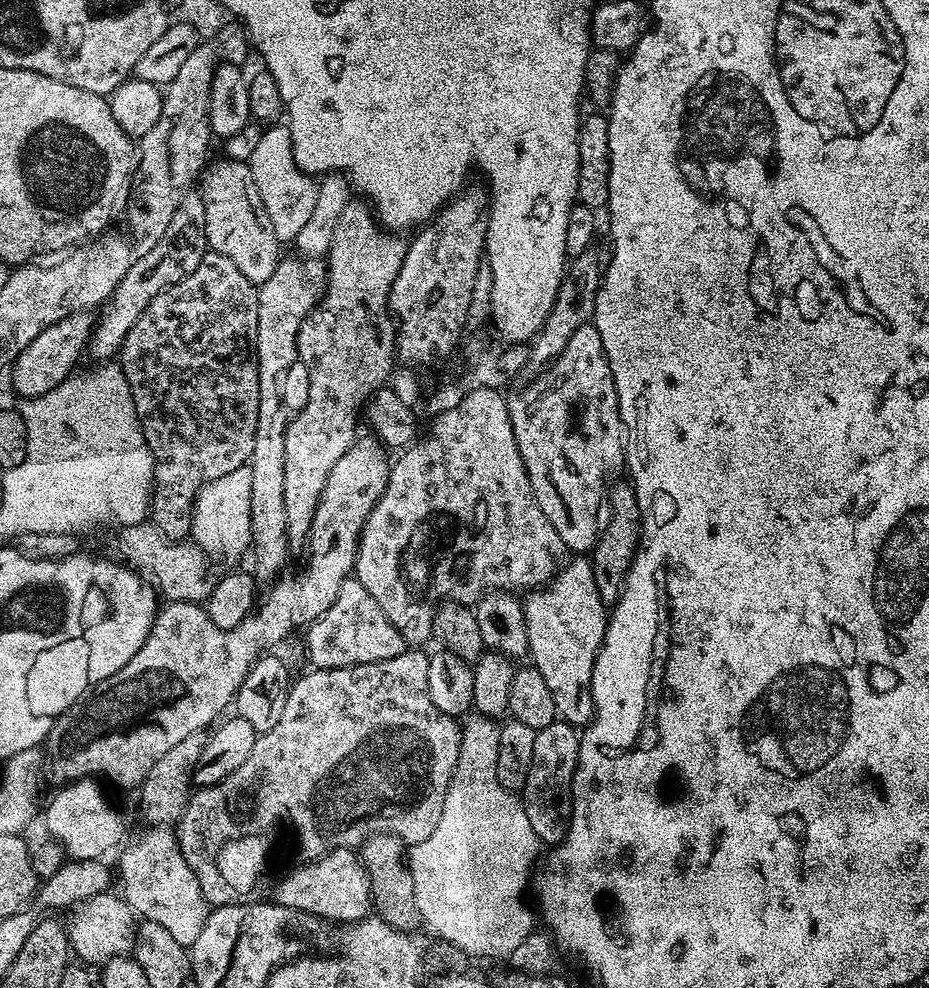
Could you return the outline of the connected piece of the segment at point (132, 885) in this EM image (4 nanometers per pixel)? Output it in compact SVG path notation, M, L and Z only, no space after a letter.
M162 826L146 830L120 854L121 895L135 915L160 924L180 945L191 947L205 925L209 905L198 886L198 878L194 877L194 872L182 858L175 833Z

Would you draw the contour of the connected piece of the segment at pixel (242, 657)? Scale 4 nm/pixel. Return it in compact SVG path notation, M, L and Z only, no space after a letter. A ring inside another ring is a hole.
M357 435L350 450L346 450L346 454L338 458L334 470L330 470L330 478L326 478L318 510L314 510L308 531L308 557L304 560L304 573L301 576L281 575L269 587L273 588L269 590L268 597L265 600L263 597L255 605L252 615L231 630L214 626L200 604L177 600L165 603L157 611L150 634L146 642L142 642L138 654L134 654L134 658L130 658L122 670L101 684L91 685L87 695L77 700L74 707L51 721L46 752L50 757L50 768L52 764L52 772L60 782L105 776L110 783L117 784L120 788L139 789L148 772L154 770L154 762L158 762L158 758L164 757L172 747L178 746L182 738L190 738L190 734L195 732L204 732L221 715L219 712L235 701L236 691L240 689L240 683L253 664L265 655L266 650L275 649L272 648L275 644L280 644L287 638L296 619L301 620L301 625L307 626L330 608L338 596L342 582L353 575L360 531L364 528L370 510L374 510L378 498L382 498L388 485L389 453L375 435L367 435Z

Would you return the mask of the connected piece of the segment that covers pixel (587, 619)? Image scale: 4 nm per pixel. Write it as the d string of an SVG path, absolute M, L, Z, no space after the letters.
M584 554L573 555L571 559L547 584L531 589L522 603L528 656L538 674L546 678L550 694L554 694L557 717L573 726L587 726L591 724L593 714L592 671L604 641L610 612L598 594L591 559Z

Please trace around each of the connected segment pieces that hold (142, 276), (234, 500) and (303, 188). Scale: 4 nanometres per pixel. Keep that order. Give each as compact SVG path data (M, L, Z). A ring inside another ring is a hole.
M191 190L178 204L164 235L154 245L154 249L131 266L115 288L115 292L101 307L102 314L97 317L92 337L89 340L89 355L92 354L96 357L94 359L100 362L113 359L119 353L126 334L130 332L130 327L134 326L141 317L149 302L162 290L176 285L182 278L193 273L207 251L205 207L202 206L199 191Z
M251 467L230 470L222 478L214 478L196 495L192 506L191 539L204 549L205 553L217 552L220 556L240 556L249 551L252 543L252 519L250 518Z
M286 124L267 127L246 162L251 166L254 184L258 194L261 195L263 208L274 225L275 236L284 244L295 241L298 232L306 226L307 219L314 210L317 201L317 183L294 162L291 127Z

